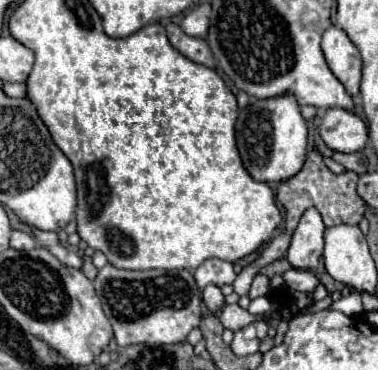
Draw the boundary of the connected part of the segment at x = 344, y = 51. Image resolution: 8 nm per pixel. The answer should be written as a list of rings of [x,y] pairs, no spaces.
[[[331,25],[321,39],[321,49],[333,75],[345,85],[349,95],[359,95],[361,83],[361,55],[347,33]]]

